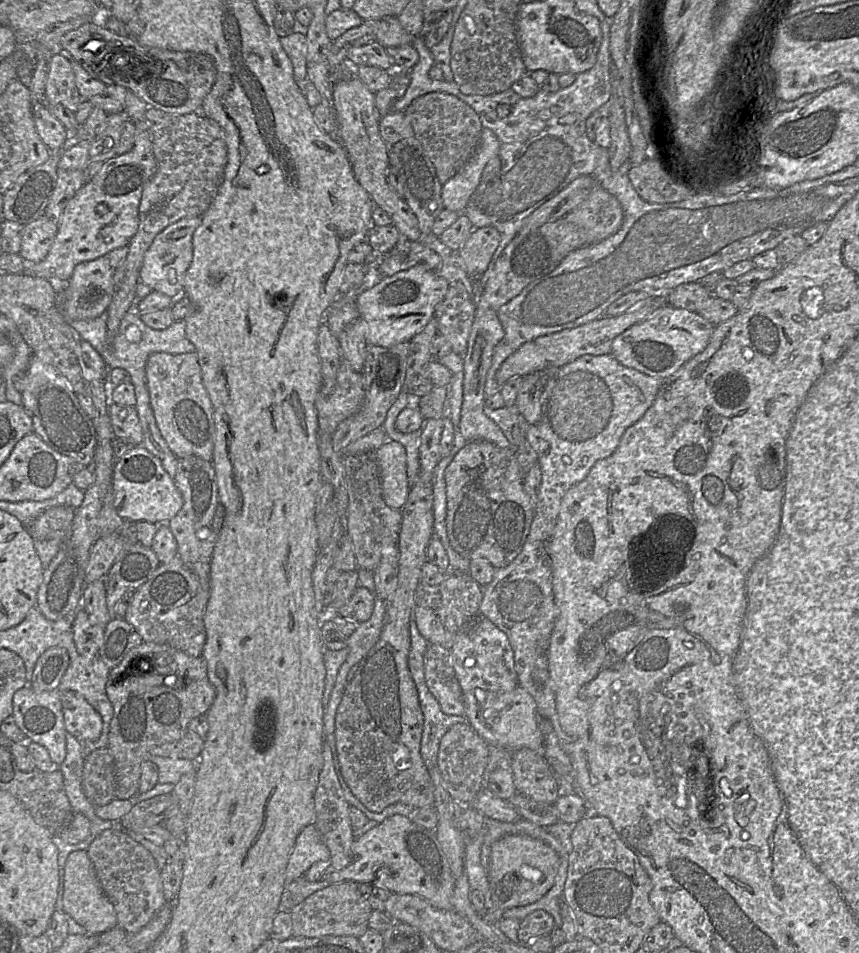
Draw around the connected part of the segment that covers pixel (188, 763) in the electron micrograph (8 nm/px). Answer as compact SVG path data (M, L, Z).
M149 754L148 760L158 767L158 781L152 789L147 792L138 792L132 798L138 798L138 802L152 798L156 795L172 792L183 775L196 768L196 760L185 758L169 758Z

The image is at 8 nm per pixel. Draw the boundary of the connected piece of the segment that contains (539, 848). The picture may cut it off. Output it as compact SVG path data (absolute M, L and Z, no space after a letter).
M507 835L491 846L490 868L487 874L493 906L481 913L484 922L496 924L505 910L537 901L554 885L560 865L558 854L544 842L526 835Z

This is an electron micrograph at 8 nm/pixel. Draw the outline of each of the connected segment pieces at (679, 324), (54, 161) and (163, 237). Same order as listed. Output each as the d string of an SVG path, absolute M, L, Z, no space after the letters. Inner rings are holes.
M667 303L649 318L618 335L613 340L611 353L626 367L649 376L667 378L706 348L714 327L697 312L675 308Z
M51 152L49 159L28 169L3 193L3 220L22 225L45 214L58 178L61 152Z
M201 217L182 218L168 225L157 234L144 254L143 263L139 271L139 282L150 287L152 291L163 293L171 298L177 298L182 295L185 274L193 258L193 232L200 225ZM181 228L186 229L187 233L185 236L171 239L171 234Z

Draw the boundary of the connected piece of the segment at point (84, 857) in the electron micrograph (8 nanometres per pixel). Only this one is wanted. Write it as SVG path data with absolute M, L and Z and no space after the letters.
M87 850L71 852L63 869L63 912L86 929L88 934L100 935L118 925L115 908L105 894L88 856Z

